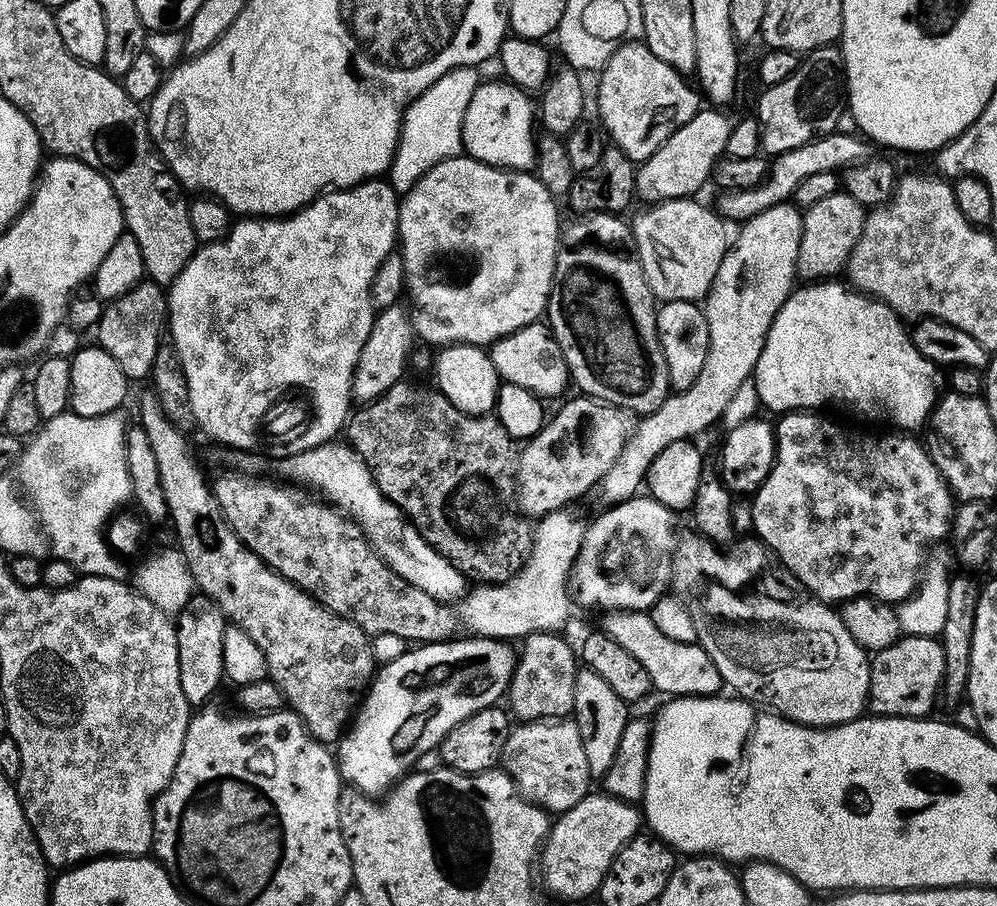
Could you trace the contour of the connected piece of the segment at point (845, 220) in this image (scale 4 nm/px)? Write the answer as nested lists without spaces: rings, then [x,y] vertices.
[[[838,190],[830,198],[814,202],[814,206],[803,209],[802,236],[798,246],[796,270],[799,279],[804,282],[824,282],[845,271],[850,254],[862,234],[866,209],[850,194]]]

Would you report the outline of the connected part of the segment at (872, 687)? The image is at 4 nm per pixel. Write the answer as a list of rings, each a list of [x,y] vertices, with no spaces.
[[[901,635],[886,650],[870,660],[867,711],[873,716],[905,716],[911,720],[924,718],[941,695],[944,682],[944,648],[935,636]]]

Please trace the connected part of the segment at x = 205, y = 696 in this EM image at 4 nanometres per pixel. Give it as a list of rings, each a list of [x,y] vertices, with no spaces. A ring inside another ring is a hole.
[[[203,594],[193,595],[192,601],[180,611],[175,621],[178,638],[178,670],[182,694],[189,706],[204,706],[216,692],[220,680],[225,679],[222,666],[222,634],[226,627],[224,611]]]

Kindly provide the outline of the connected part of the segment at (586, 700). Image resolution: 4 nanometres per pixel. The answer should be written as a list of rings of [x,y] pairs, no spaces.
[[[581,667],[574,678],[574,706],[572,716],[578,726],[578,734],[582,737],[582,750],[586,754],[586,762],[590,766],[590,774],[594,778],[602,778],[614,762],[614,754],[618,754],[618,742],[622,742],[622,730],[626,730],[630,719],[629,705],[625,704],[618,694],[598,674],[589,668]]]

